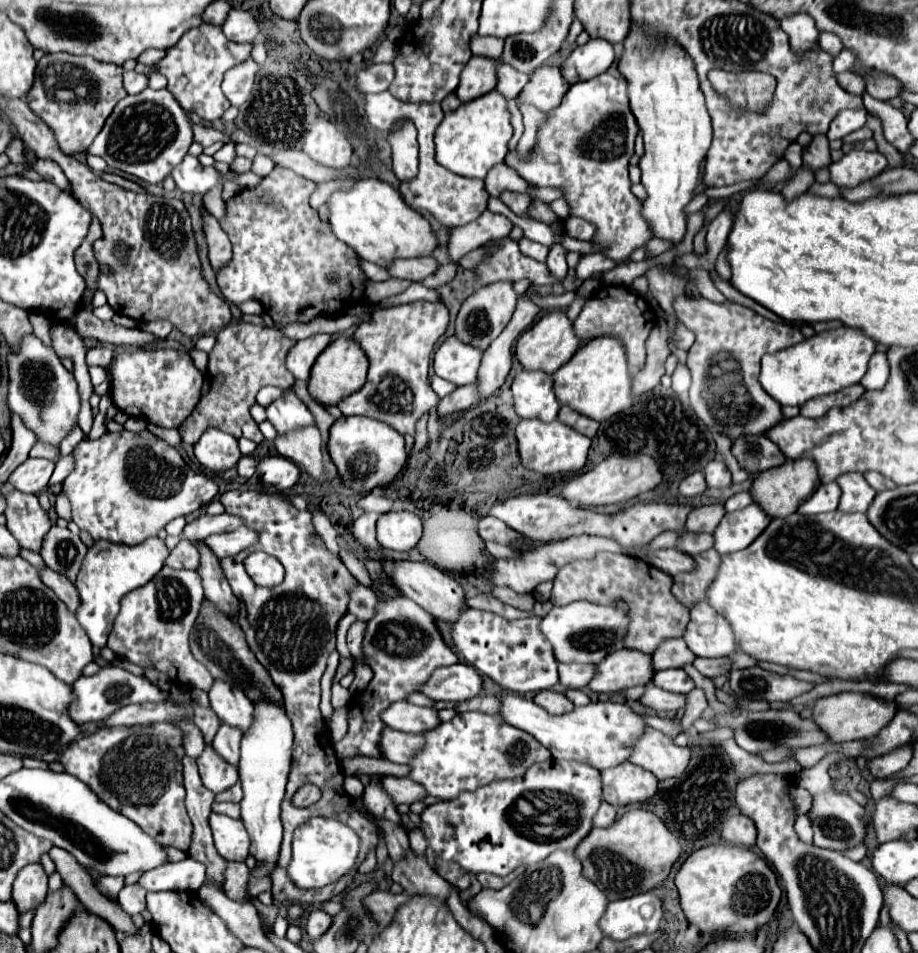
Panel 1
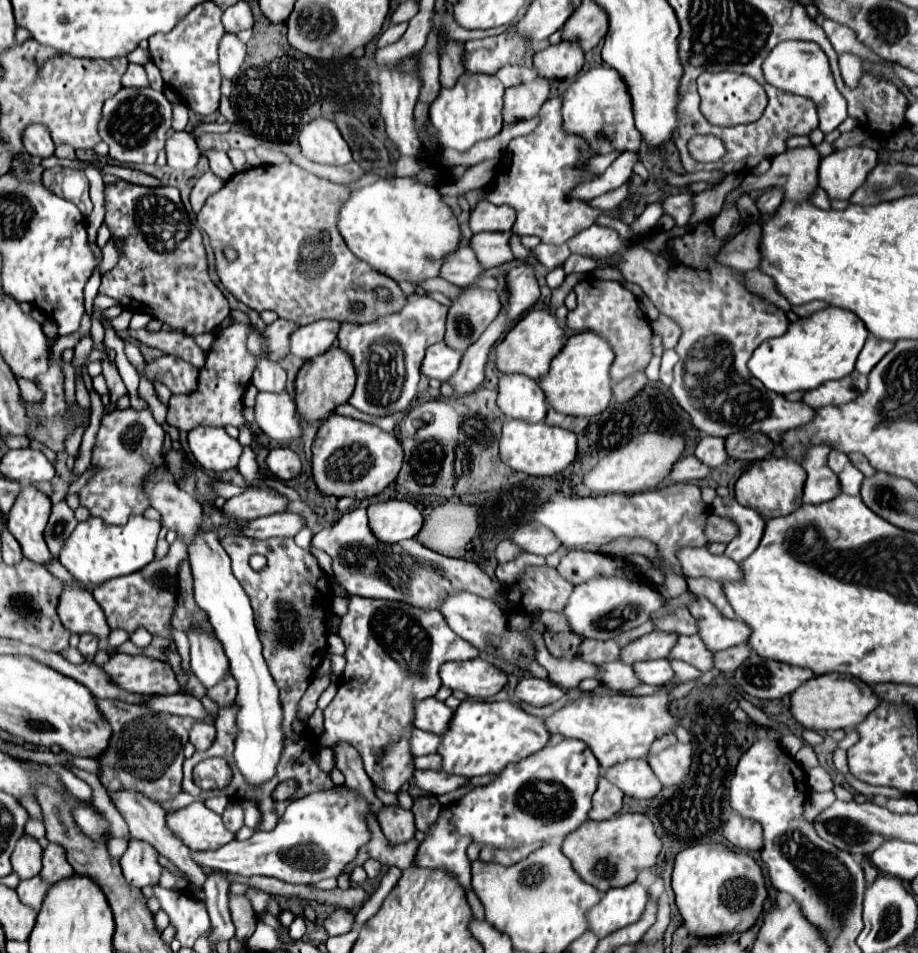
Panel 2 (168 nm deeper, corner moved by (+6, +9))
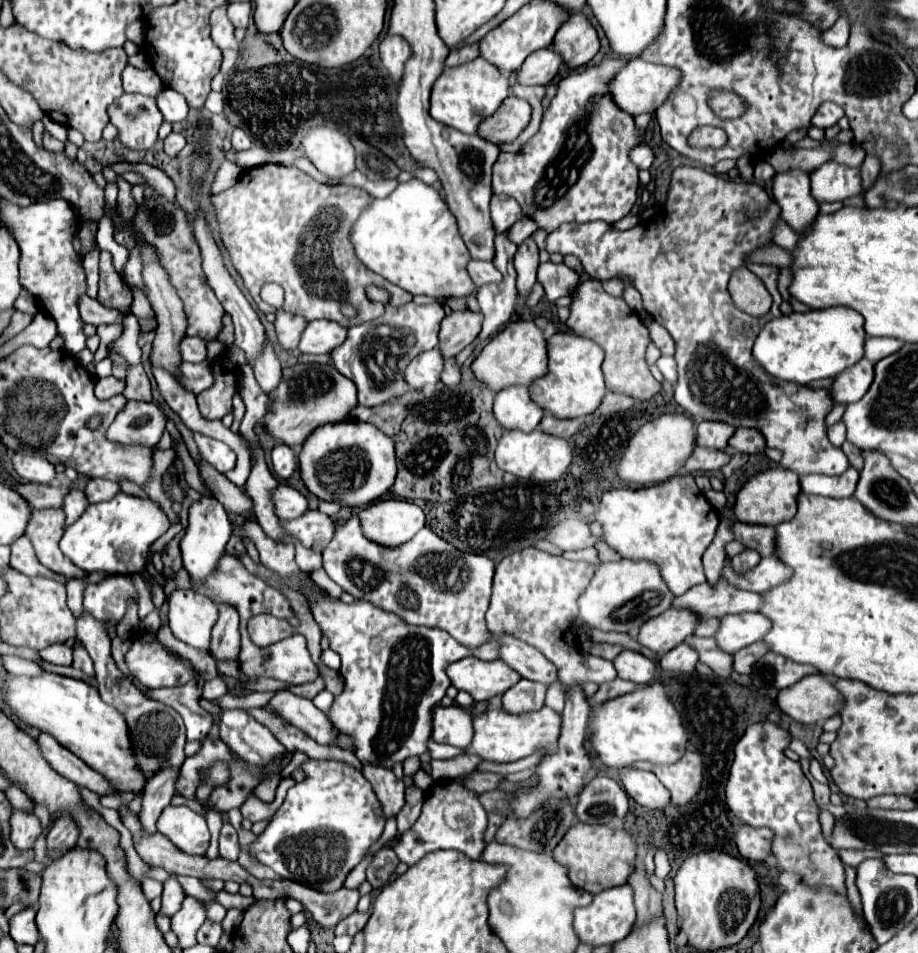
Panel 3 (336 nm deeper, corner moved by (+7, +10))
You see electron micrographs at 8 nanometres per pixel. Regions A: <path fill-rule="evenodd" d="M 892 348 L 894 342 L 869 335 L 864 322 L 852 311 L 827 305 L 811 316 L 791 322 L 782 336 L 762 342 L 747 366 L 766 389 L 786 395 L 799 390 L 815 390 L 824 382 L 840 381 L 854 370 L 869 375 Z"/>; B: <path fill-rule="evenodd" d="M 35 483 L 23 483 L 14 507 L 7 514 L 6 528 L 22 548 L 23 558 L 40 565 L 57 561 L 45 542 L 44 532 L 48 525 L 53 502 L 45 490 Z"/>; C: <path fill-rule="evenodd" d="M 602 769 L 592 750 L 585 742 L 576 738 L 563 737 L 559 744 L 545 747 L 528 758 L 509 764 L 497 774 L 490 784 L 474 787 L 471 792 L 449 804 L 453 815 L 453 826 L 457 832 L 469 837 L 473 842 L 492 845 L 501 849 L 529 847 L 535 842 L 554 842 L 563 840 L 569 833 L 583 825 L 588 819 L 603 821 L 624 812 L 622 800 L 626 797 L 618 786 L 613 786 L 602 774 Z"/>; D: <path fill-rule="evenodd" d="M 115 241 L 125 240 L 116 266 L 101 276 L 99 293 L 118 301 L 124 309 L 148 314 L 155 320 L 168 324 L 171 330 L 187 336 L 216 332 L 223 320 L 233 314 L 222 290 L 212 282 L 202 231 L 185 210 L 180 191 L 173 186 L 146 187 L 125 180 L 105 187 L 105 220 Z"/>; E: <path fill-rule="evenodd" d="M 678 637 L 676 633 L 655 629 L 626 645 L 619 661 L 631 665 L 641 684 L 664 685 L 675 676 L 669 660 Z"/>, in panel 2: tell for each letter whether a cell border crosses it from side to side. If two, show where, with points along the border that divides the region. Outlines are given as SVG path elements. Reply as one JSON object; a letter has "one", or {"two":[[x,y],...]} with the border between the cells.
{"A":{"two":[[869,335],[855,359],[855,369]]},"B":"one","C":{"two":[[600,773],[596,788],[591,796],[590,806],[587,811],[588,818]]},"D":"one","E":{"two":[[669,659],[661,657],[634,661],[630,664]]}}

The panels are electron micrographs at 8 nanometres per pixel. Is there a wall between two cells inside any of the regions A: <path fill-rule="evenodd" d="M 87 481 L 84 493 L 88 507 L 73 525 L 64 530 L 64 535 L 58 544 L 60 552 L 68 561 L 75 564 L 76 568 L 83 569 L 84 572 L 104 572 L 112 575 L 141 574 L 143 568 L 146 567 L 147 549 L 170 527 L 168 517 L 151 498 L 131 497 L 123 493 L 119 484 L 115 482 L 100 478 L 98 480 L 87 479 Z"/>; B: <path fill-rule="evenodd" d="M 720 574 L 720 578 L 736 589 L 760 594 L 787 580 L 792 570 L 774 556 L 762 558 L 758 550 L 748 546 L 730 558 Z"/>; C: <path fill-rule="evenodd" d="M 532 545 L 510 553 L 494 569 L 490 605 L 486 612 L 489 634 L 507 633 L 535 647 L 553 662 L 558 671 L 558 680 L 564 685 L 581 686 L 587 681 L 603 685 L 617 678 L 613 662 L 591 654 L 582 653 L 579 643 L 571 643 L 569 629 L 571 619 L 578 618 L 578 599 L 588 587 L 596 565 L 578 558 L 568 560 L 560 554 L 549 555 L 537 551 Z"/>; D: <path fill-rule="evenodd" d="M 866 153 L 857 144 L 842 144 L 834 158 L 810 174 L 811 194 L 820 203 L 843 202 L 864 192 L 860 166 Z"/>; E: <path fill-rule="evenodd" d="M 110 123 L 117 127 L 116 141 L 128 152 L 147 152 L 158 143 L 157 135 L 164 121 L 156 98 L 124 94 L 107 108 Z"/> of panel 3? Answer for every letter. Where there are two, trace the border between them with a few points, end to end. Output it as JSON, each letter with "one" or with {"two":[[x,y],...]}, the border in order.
{"A":{"two":[[120,491],[109,500],[88,504]]},"B":{"two":[[761,557],[753,567],[747,569],[738,570],[730,561]]},"C":"one","D":{"two":[[832,159],[846,164],[859,167]]},"E":"one"}

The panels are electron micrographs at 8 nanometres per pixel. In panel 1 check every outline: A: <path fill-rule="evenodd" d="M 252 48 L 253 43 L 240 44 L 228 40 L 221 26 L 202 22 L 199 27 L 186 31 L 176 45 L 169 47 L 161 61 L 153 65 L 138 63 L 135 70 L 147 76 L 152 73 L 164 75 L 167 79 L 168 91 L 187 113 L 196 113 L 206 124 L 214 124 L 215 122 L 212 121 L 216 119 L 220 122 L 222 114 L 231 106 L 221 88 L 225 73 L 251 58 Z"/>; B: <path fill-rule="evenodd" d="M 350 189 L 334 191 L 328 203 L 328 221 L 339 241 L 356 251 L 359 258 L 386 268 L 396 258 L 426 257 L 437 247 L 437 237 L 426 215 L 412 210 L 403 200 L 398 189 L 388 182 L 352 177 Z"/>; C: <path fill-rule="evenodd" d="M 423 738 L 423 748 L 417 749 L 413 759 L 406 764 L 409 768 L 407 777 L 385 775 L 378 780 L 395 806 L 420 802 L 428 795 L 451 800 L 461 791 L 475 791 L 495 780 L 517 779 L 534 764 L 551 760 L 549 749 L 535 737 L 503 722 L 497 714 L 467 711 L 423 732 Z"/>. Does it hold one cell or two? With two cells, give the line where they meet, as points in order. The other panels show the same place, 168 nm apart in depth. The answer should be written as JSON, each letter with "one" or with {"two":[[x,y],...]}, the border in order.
{"A":"one","B":"one","C":{"two":[[406,778],[418,782],[423,787],[426,795]]}}

